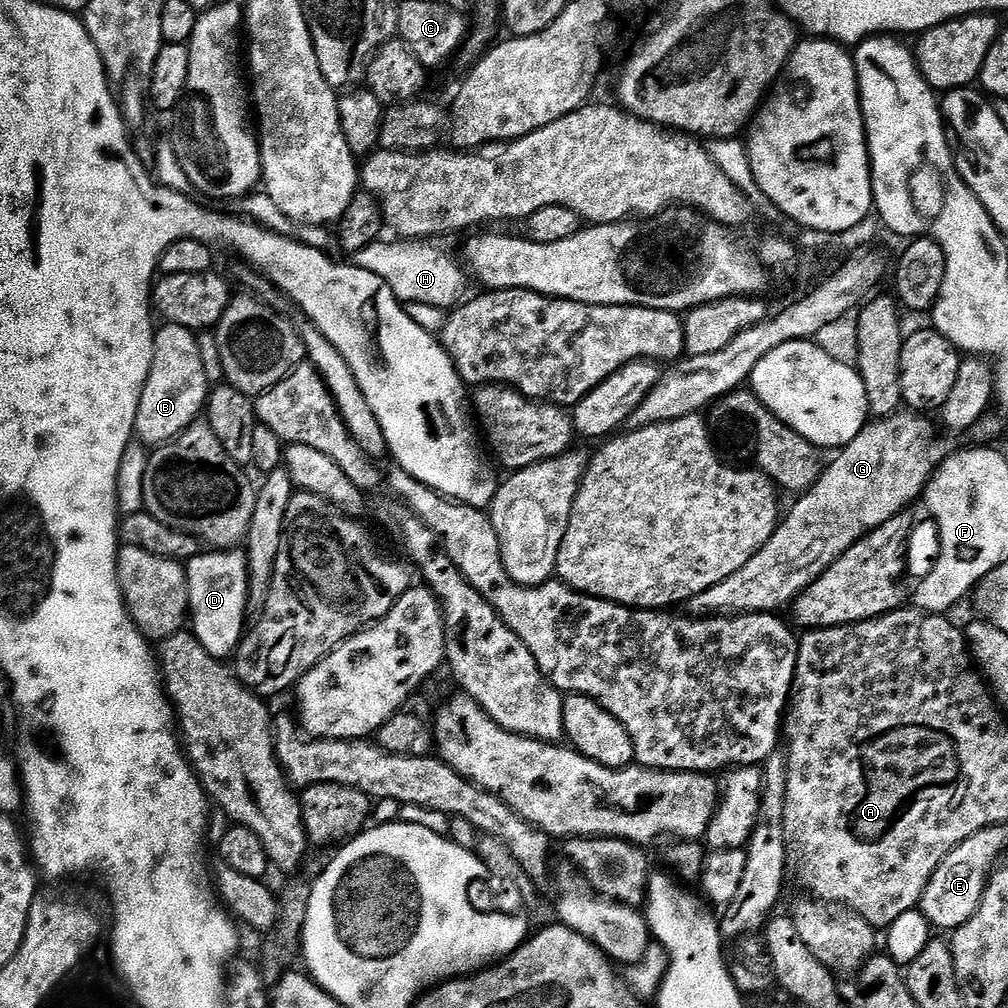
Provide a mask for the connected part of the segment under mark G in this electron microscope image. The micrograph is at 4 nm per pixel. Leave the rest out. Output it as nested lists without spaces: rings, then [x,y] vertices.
[[[920,414],[904,416],[882,416],[873,419],[864,425],[864,429],[845,448],[839,449],[832,461],[827,461],[826,467],[821,471],[818,482],[809,492],[797,495],[792,509],[787,509],[786,515],[777,524],[770,542],[742,566],[730,578],[710,586],[710,590],[702,590],[694,598],[686,601],[687,615],[703,618],[710,615],[735,616],[737,614],[751,614],[754,612],[775,613],[776,608],[791,605],[800,593],[807,590],[823,572],[850,546],[854,546],[862,537],[872,529],[890,522],[898,513],[909,507],[911,500],[921,499],[924,487],[932,478],[936,467],[932,465],[933,439],[937,433],[932,424]]]

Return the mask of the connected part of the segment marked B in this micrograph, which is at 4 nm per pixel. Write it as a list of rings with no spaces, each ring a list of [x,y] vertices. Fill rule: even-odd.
[[[164,322],[155,329],[155,334],[154,358],[138,402],[134,433],[135,439],[144,446],[168,444],[175,436],[182,435],[190,425],[201,419],[210,391],[197,333],[186,326]]]

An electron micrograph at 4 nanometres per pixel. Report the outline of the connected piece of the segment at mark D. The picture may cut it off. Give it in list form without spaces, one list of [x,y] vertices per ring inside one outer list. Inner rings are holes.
[[[204,550],[187,561],[186,571],[192,635],[215,660],[224,662],[227,656],[228,659],[235,657],[246,631],[244,619],[250,613],[247,555],[240,550]]]

